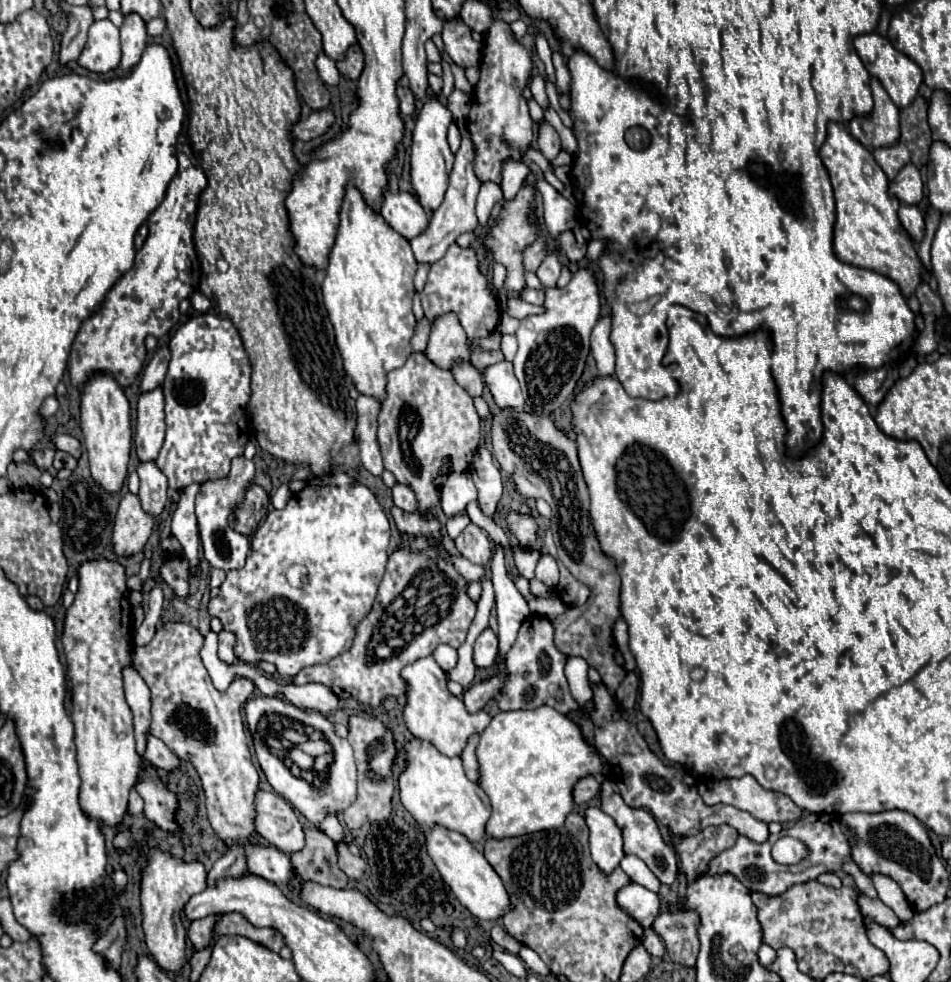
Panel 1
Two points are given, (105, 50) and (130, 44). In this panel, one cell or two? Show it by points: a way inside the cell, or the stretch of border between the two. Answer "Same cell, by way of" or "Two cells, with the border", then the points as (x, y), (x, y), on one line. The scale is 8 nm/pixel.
Two cells, with the border (76, 62), (81, 67), (93, 71), (93, 73), (107, 73), (107, 71), (112, 71), (115, 67), (118, 67), (122, 57), (120, 28)

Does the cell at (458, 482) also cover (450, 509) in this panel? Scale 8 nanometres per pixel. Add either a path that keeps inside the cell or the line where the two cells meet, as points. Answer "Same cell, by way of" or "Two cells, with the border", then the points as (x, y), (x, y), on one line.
Same cell, by way of (459, 503)

